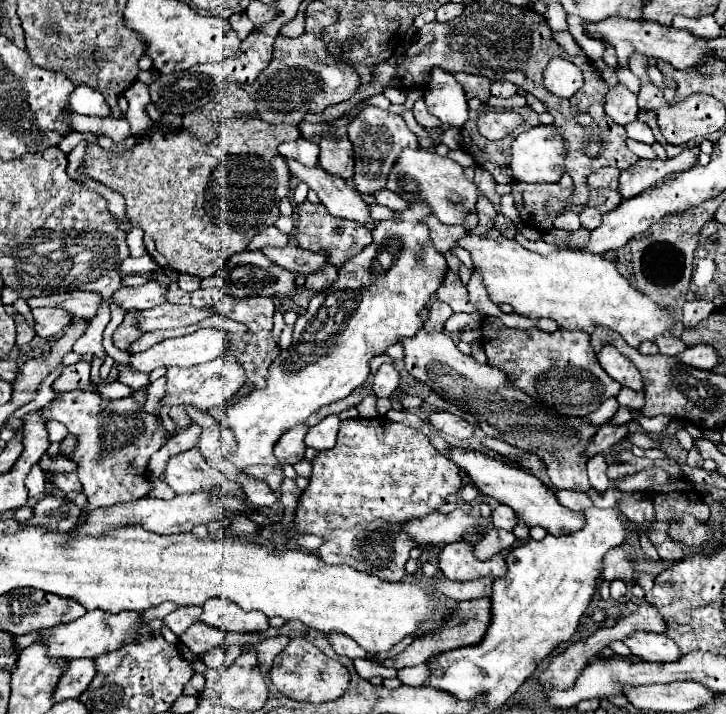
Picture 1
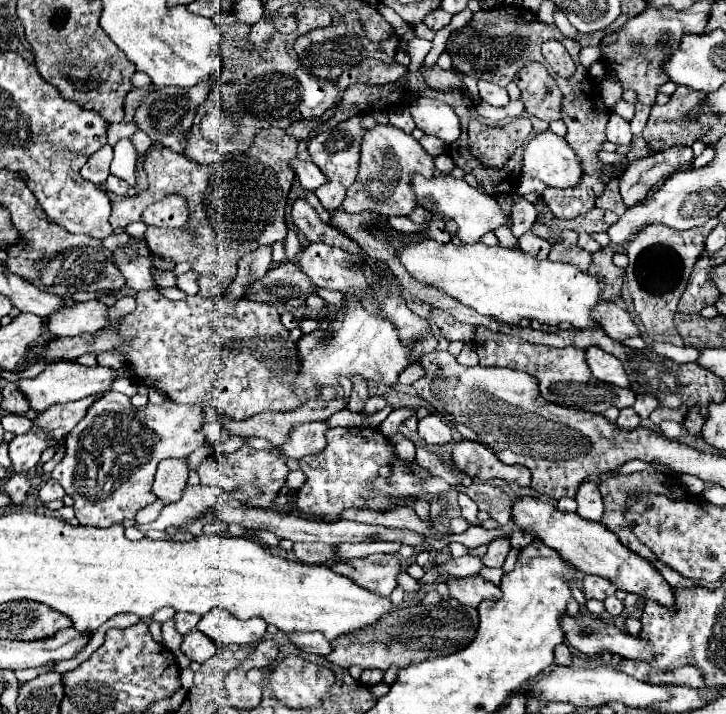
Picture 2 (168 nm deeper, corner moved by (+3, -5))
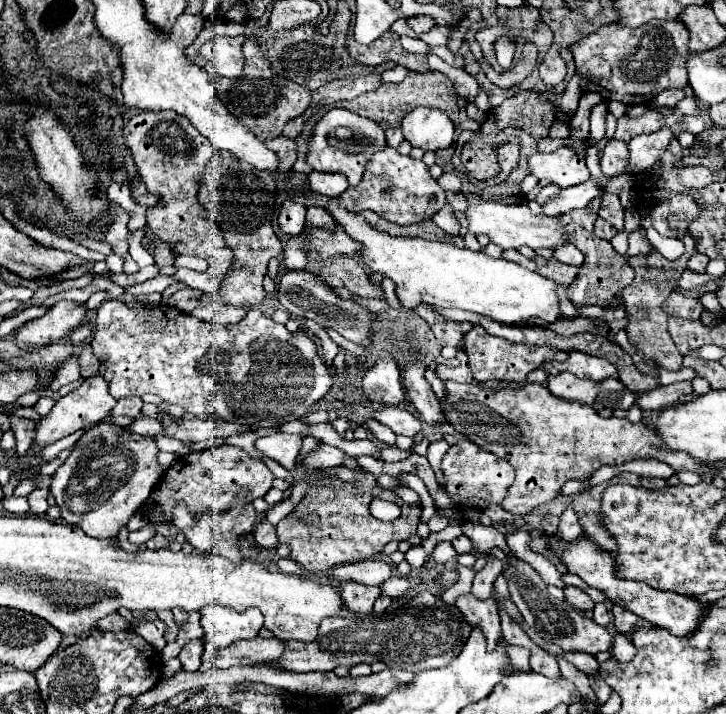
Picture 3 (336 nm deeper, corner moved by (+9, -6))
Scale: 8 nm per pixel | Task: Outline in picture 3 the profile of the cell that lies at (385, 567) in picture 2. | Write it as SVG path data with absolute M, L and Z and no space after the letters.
M341 583L341 599L345 609L357 615L373 613L373 603L379 597L379 587L367 587L359 583Z

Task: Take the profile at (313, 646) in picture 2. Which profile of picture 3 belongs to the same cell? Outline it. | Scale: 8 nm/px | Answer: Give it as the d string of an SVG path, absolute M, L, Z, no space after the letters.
M249 639L249 641L235 641L225 647L213 663L213 669L229 669L233 665L257 665L269 663L271 659L279 659L283 655L283 641L279 639Z

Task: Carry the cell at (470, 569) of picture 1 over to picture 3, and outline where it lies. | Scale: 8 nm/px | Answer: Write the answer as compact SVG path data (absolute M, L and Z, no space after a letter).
M463 595L457 599L457 609L463 613L465 621L471 627L479 627L483 631L483 635L487 639L487 649L493 651L497 647L499 639L503 639L495 601L493 599L481 601L473 595Z

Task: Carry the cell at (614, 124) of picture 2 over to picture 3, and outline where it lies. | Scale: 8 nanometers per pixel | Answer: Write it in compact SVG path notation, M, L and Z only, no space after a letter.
M611 139L601 155L601 171L605 177L625 175L629 163L629 149L625 143Z

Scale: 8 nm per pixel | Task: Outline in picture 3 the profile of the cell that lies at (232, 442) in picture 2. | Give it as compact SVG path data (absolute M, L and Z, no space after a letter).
M275 433L267 437L259 437L255 441L255 447L265 453L269 459L277 461L285 469L293 469L297 463L297 455L301 451L301 435L291 433Z

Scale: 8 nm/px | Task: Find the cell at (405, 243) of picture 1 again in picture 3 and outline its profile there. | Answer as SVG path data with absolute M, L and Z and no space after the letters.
M391 357L379 359L379 363L369 369L363 377L363 393L373 403L399 405L405 399L405 389L401 385L401 375Z

